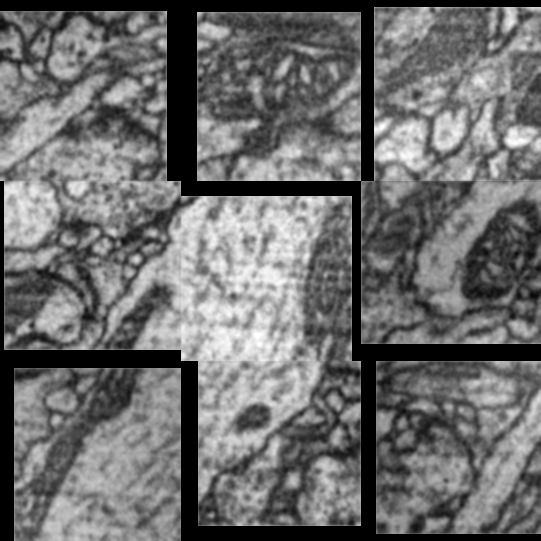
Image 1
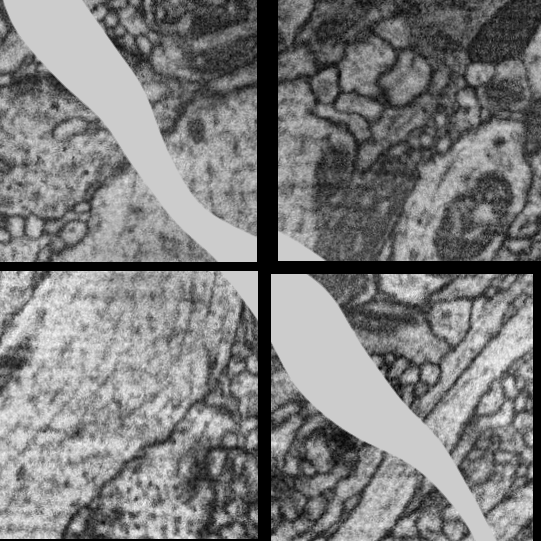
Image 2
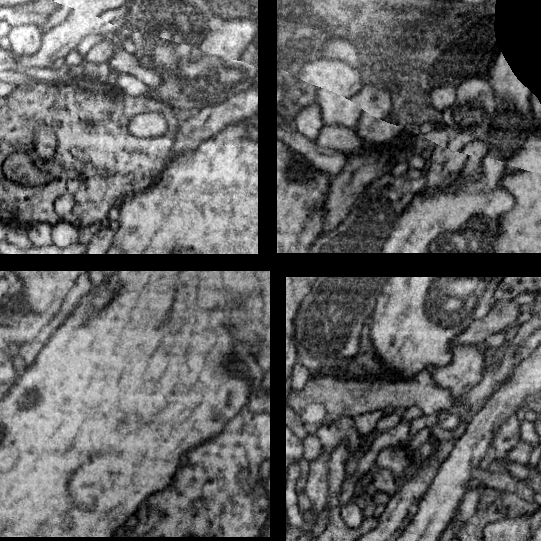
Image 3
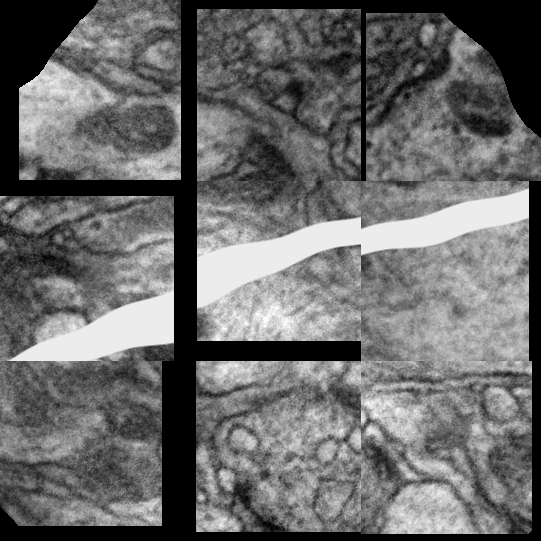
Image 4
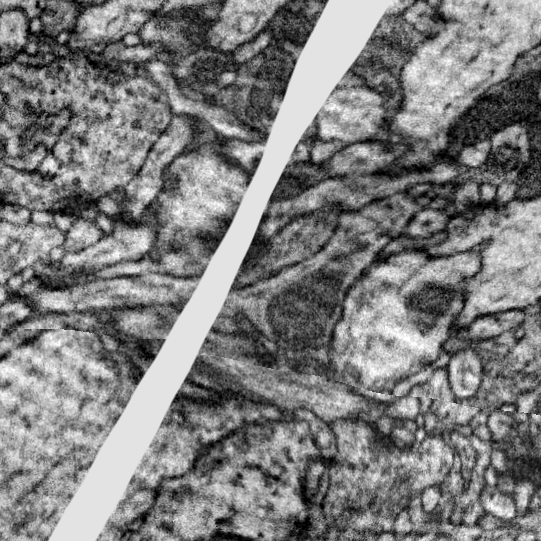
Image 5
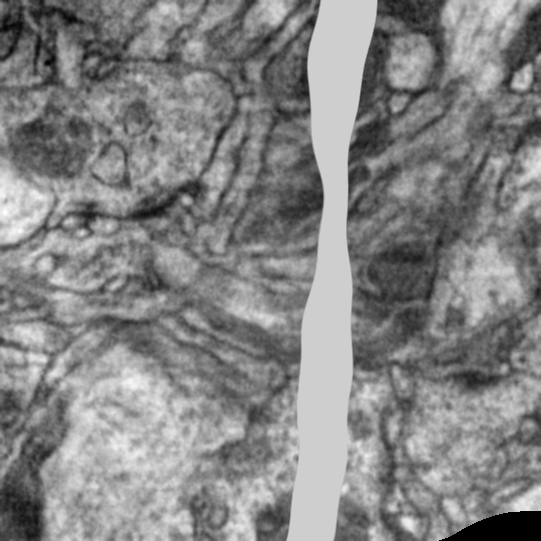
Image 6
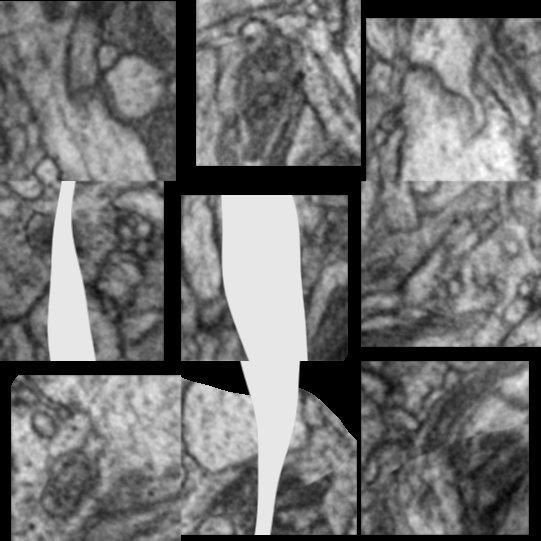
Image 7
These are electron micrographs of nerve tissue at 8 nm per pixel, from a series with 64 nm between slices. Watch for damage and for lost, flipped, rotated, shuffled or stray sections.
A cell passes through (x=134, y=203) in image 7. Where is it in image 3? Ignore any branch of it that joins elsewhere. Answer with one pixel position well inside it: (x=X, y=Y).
(x=26, y=39)

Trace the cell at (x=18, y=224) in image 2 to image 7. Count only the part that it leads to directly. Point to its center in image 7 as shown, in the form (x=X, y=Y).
(x=512, y=314)

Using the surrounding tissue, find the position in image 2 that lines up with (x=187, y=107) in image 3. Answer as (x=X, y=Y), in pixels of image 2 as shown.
(x=196, y=77)

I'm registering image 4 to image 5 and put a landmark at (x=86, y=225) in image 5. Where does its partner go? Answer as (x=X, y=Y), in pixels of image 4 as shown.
(x=353, y=378)

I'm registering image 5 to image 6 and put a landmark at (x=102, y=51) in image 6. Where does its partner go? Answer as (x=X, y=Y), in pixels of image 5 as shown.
(x=40, y=44)

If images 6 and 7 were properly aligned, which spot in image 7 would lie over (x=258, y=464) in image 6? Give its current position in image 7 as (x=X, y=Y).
(x=56, y=489)

